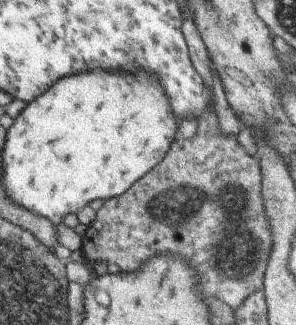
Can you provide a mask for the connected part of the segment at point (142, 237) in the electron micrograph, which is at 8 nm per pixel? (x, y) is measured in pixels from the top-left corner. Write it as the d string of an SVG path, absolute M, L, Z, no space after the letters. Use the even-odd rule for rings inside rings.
M190 17L182 20L181 34L187 45L192 67L201 77L210 97L205 113L197 119L197 132L191 138L177 136L171 141L169 150L150 171L137 179L128 190L104 200L94 214L93 222L86 227L85 234L81 237L84 259L78 271L88 273L88 267L92 269L96 262L105 262L114 263L122 272L131 272L156 253L178 253L176 257L184 258L193 270L198 269L196 281L201 295L208 293L208 296L214 296L235 309L251 293L261 291L271 246L271 232L261 202L261 175L256 159L241 148L235 134L225 134L219 128L212 99L213 73L209 57Z

